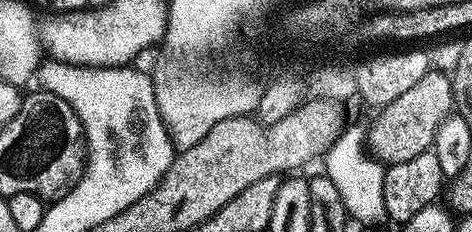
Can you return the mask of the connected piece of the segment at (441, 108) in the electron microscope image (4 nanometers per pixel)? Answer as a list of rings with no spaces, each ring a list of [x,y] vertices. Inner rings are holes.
[[[428,71],[427,76],[405,90],[401,98],[393,98],[393,102],[378,109],[376,116],[379,117],[365,132],[365,144],[370,155],[384,166],[417,158],[417,154],[428,151],[434,145],[437,127],[452,108],[450,79],[441,71]]]

